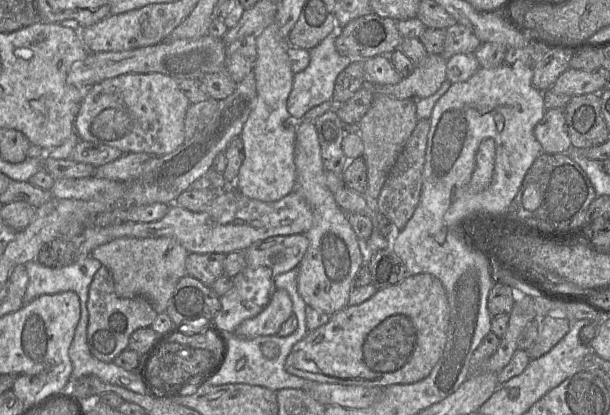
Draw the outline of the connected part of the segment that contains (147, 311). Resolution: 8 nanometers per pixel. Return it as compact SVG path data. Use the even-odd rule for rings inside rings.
M103 265L95 273L90 284L87 308L89 313L88 348L95 358L103 362L113 362L120 353L128 349L133 332L139 328L150 327L158 315L146 298L118 297L115 293L112 274Z

